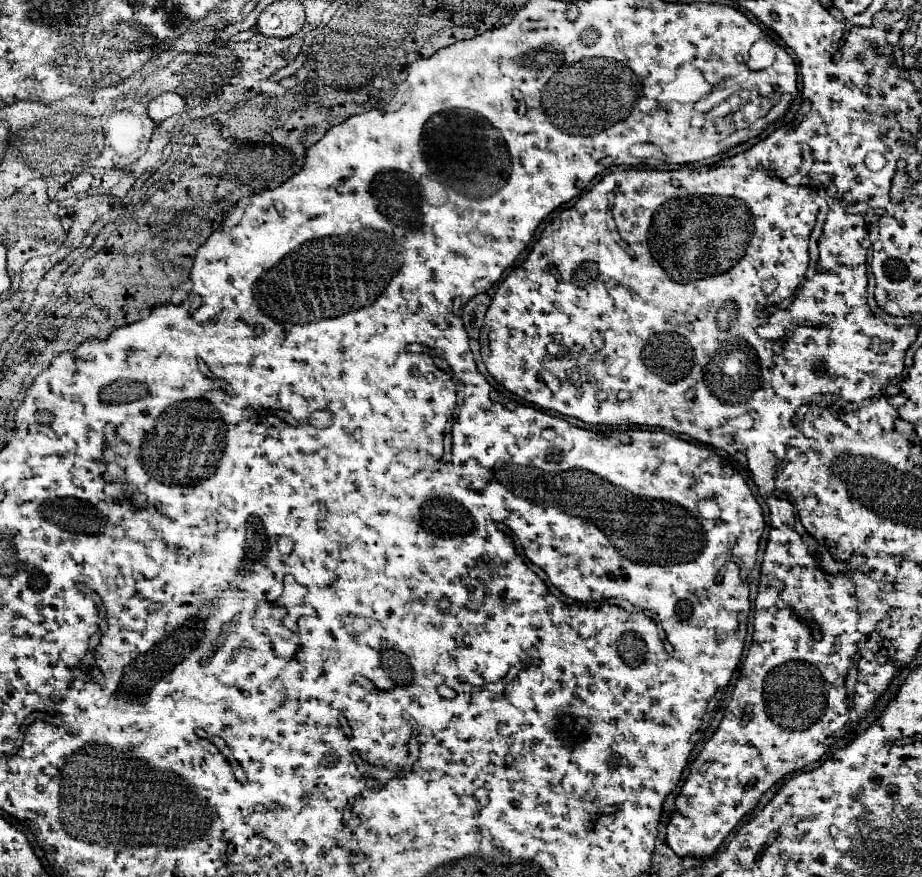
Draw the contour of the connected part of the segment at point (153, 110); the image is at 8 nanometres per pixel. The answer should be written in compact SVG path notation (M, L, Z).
M162 93L148 105L148 115L156 123L162 123L164 119L178 115L186 109L186 101L176 93Z

